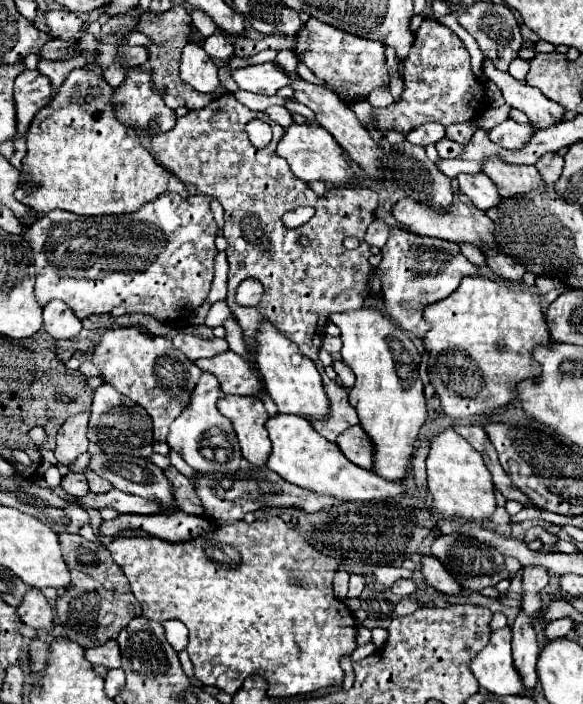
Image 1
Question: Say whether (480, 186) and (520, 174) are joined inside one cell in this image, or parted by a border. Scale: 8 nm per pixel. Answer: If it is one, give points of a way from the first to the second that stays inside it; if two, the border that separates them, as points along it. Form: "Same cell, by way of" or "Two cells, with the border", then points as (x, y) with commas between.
Two cells, with the border (481, 172), (484, 173), (485, 176), (488, 176), (489, 180), (493, 181), (493, 184), (497, 187), (497, 192), (501, 195), (502, 198)

